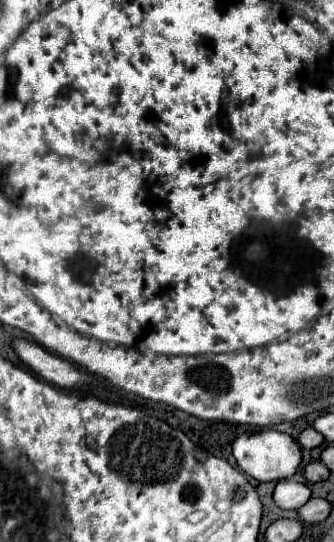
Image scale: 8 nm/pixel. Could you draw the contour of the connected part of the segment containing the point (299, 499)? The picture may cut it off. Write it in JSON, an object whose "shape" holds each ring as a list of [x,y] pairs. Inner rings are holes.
{"shape":[[[293,479],[279,481],[273,491],[273,501],[281,509],[299,509],[311,499],[311,491],[307,485],[297,483]]]}

